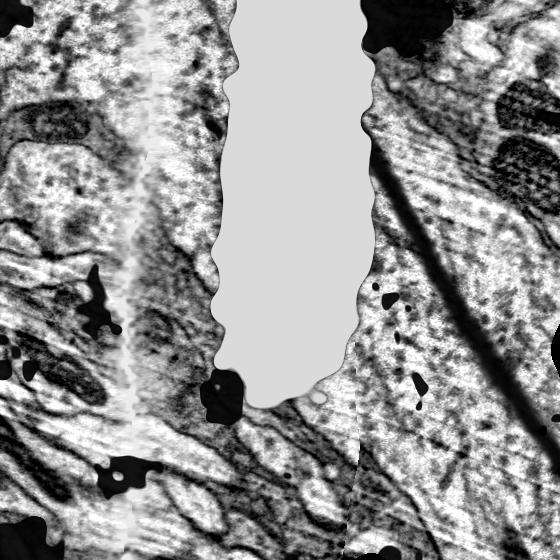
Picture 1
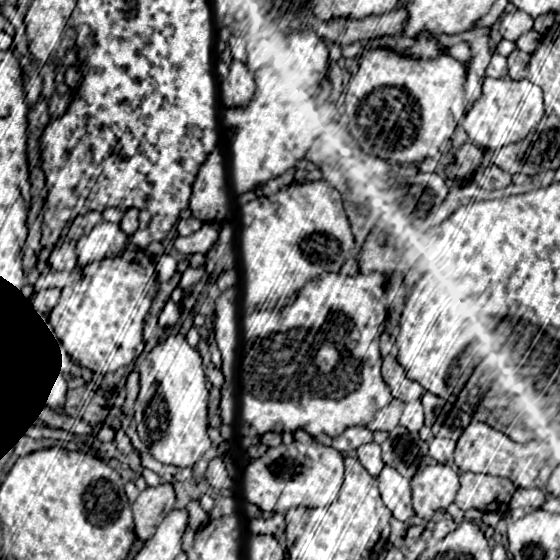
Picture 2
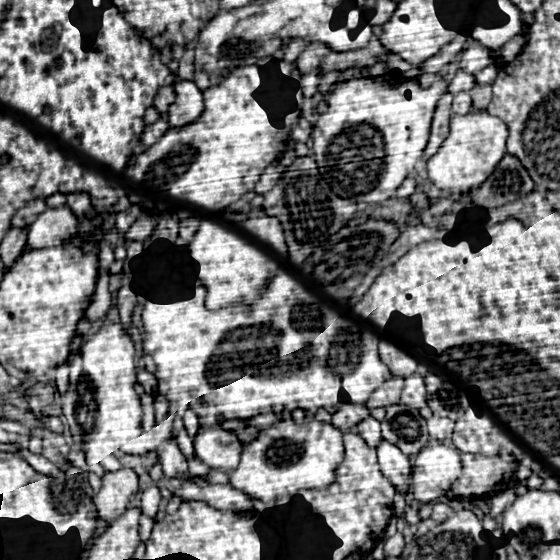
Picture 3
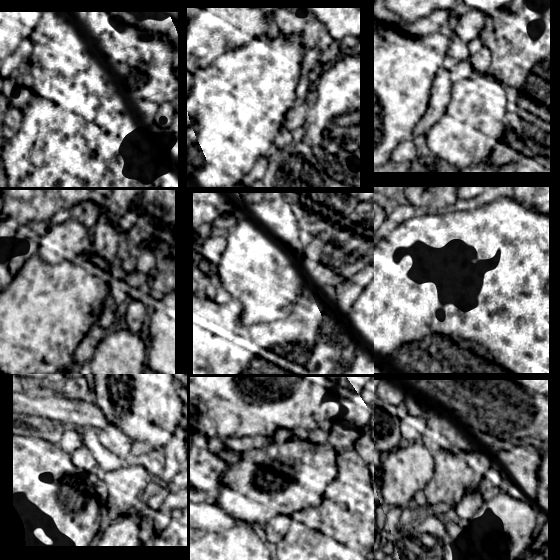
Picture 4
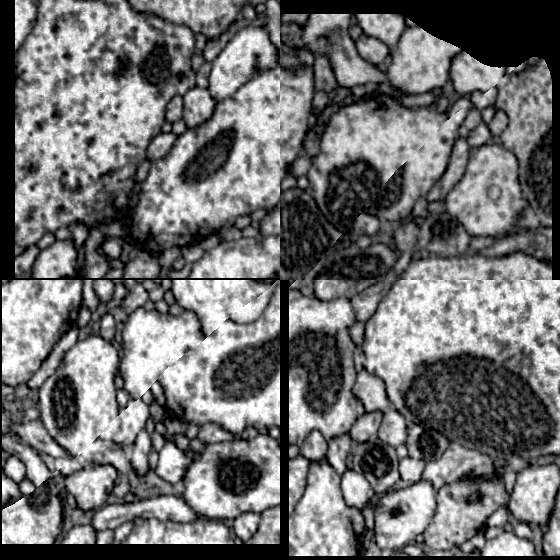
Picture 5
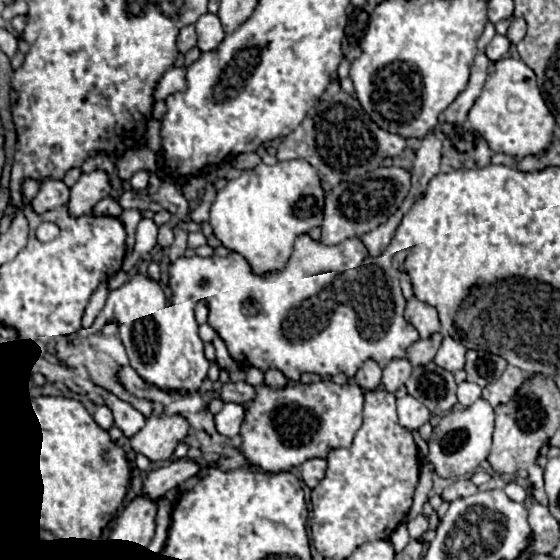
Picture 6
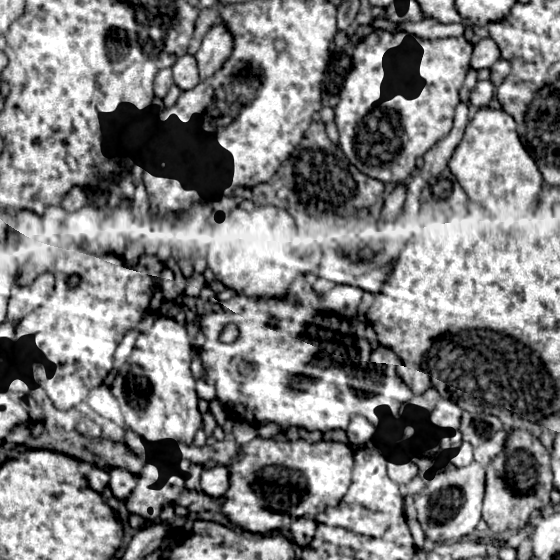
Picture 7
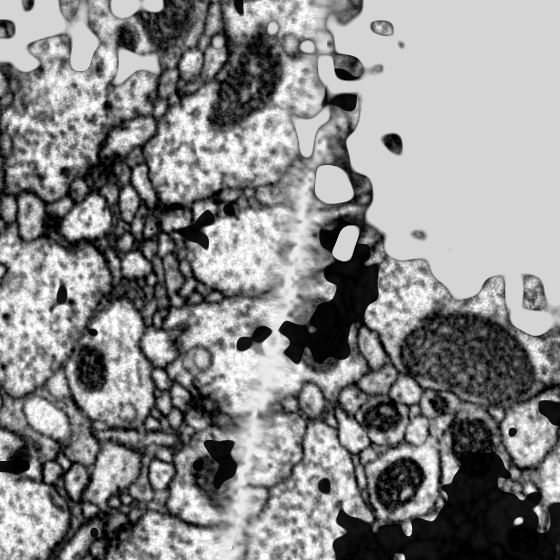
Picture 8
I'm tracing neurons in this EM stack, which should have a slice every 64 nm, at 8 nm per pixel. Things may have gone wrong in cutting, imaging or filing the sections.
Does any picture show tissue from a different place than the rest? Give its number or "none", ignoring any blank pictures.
1

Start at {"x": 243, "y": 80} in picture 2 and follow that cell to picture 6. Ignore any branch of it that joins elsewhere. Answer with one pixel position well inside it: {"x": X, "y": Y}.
{"x": 211, "y": 34}

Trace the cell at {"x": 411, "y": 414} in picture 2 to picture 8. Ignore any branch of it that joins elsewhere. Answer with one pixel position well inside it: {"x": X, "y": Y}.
{"x": 408, "y": 391}

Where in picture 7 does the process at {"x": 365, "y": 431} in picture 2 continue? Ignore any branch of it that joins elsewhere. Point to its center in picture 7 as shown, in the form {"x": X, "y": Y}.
{"x": 360, "y": 431}

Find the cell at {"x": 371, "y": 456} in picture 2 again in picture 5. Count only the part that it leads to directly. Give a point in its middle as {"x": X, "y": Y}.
{"x": 338, "y": 448}

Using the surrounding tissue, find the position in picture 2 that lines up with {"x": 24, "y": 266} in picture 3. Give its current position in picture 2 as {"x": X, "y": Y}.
{"x": 82, "y": 271}

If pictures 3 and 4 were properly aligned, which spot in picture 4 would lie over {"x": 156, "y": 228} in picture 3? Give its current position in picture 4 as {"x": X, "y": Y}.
{"x": 164, "y": 245}

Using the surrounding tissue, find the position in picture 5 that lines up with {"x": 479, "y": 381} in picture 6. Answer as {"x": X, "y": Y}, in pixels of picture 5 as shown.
{"x": 424, "y": 455}

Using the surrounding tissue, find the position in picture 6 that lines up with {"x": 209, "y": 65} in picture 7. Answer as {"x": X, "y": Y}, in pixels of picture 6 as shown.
{"x": 228, "y": 21}

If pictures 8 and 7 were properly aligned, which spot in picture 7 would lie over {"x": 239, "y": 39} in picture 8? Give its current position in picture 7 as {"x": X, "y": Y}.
{"x": 230, "y": 39}

